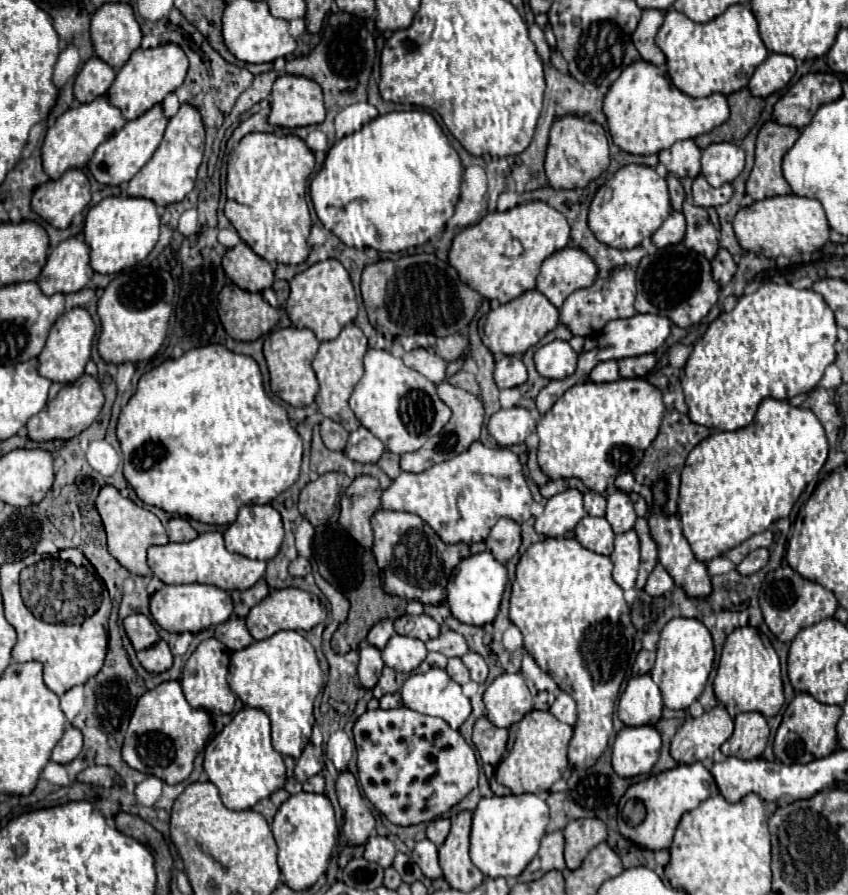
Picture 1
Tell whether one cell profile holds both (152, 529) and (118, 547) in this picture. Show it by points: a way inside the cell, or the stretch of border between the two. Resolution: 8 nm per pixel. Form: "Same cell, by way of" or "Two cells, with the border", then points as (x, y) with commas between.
Same cell, by way of (133, 527)

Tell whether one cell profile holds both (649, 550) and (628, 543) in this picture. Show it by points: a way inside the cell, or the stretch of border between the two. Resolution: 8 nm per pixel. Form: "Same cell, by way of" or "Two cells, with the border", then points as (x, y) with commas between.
Two cells, with the border (634, 529), (637, 532), (640, 543), (640, 567), (636, 578), (636, 588)

